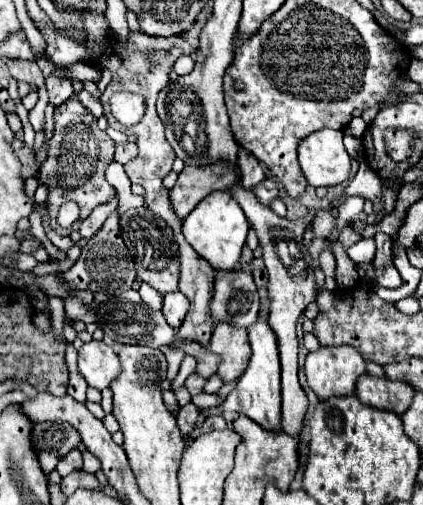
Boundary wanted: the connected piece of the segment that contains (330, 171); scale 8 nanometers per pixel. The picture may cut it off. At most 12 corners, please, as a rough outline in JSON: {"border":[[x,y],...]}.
{"border":[[319,129],[299,143],[313,187],[349,179],[343,133]]}

